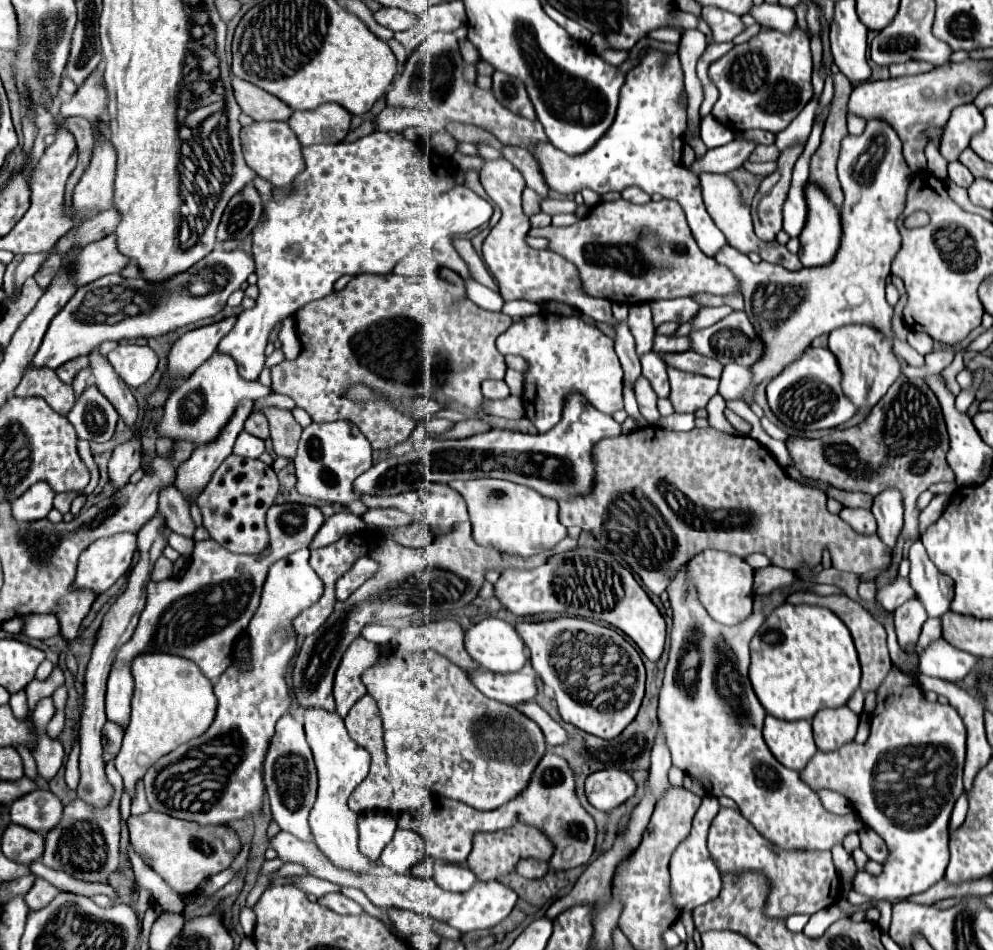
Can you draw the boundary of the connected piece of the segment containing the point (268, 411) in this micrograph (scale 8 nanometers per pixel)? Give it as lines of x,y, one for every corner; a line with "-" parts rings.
263,407
263,413
269,421
269,429
271,429
271,441
275,447
275,453
281,457
295,457
297,451
297,443
299,443
299,435
301,435
301,425
295,421
295,417
291,415
291,411
279,409
279,407

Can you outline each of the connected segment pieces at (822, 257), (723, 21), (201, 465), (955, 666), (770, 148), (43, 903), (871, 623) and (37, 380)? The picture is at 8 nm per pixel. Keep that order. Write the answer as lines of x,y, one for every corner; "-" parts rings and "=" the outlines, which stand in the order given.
807,181
807,227
803,227
799,241
799,259
805,267
831,263
841,241
839,211
811,181
=
703,7
703,19
713,31
713,43
733,41
733,37
745,29
737,15
715,7
=
251,399
242,400
235,415
231,415
231,423
227,425
227,431
223,431
223,435
219,435
219,439
215,439
215,443
207,443
207,447
197,447
195,453
191,455
191,459
179,467
175,487
185,497
191,497
193,493
201,491
209,483
213,471
223,463
223,459
227,459
227,455
231,455
233,443
235,443
237,435
243,431
245,419
253,411
253,403
255,401
251,401
=
937,639
929,647
925,647
919,659
921,659
919,671
923,675
939,677
945,681
965,677
975,667
975,657
971,653
951,647
945,639
=
759,145
759,147
751,153
749,161
761,163
761,161
775,161
777,157
779,157
779,149
777,149
775,145
=
37,877
35,885
25,895
25,901
31,911
39,911
39,907
47,907
47,903
51,903
51,899
55,899
55,893
59,893
57,887
53,887
49,881
=
857,605
855,619
843,619
849,627
859,661
861,661
861,691
875,691
891,669
891,659
887,651
885,629
=
29,369
15,389
15,395
41,397
59,413
67,413
75,403
73,387
63,383
53,369

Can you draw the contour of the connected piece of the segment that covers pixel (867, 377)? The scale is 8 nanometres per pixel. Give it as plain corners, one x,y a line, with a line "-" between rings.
843,325
831,331
829,335
829,349
835,351
839,359
839,367
843,371
843,391
845,395
859,407
859,409
871,409
883,393
895,383
895,379
901,373
901,361
891,351
891,339
887,335
879,335
875,327
867,325

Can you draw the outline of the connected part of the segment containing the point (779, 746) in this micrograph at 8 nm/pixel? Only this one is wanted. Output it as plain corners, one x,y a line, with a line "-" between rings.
767,715
763,739
773,757
795,771
801,771
817,751
809,721
783,721

